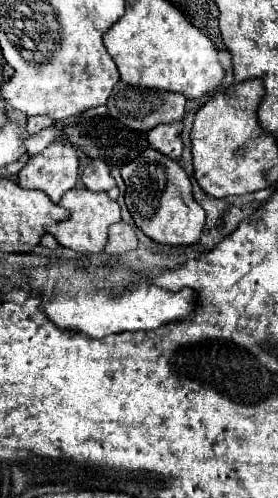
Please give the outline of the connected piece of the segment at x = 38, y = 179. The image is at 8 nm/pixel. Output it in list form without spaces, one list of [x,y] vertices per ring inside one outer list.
[[[51,142],[21,168],[17,178],[23,188],[41,190],[57,204],[79,180],[77,148],[71,144]]]

